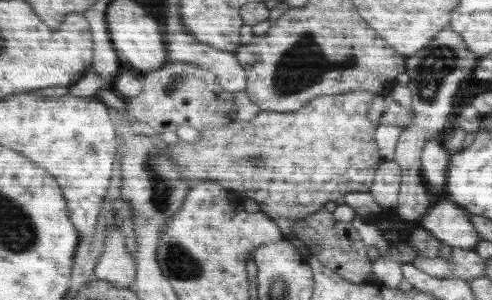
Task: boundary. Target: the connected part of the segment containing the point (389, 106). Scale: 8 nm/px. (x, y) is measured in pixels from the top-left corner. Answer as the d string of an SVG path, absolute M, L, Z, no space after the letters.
M389 89L380 91L372 101L368 118L379 125L402 125L402 128L407 127L414 120L414 109L404 109L398 101L394 101Z

